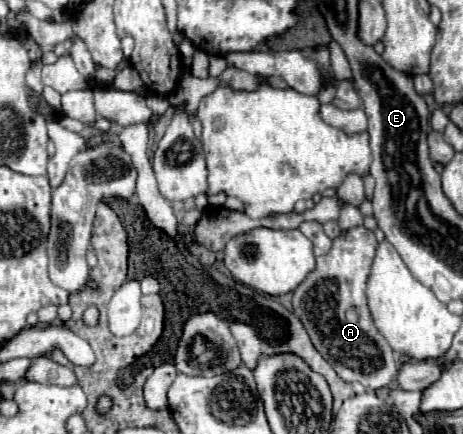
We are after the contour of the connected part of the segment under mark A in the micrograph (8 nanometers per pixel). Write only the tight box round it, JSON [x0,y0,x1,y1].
[292,226,401,398]

